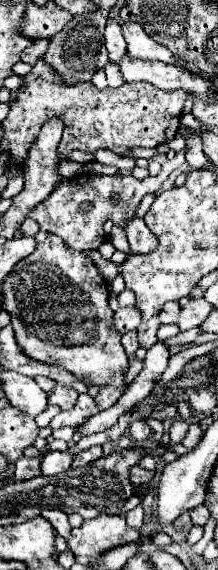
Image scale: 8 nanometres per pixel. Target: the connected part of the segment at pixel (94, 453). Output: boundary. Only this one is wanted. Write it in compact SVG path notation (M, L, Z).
M90 447L90 449L82 451L82 453L78 453L72 465L74 467L84 467L84 465L88 465L88 463L100 459L100 457L102 457L102 447Z

